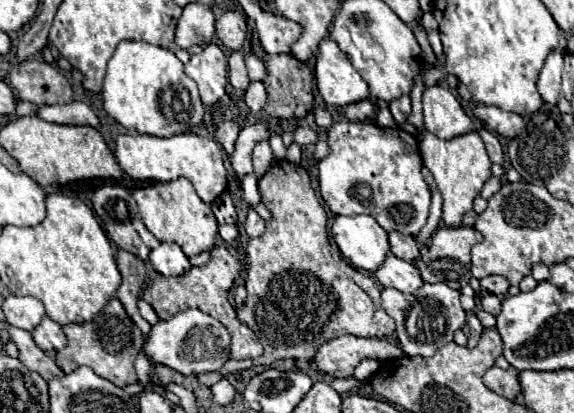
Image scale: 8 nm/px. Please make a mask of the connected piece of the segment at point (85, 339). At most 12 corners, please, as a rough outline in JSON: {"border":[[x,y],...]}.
{"border":[[111,298],[95,320],[63,326],[55,361],[117,386],[137,382],[139,328]]}

